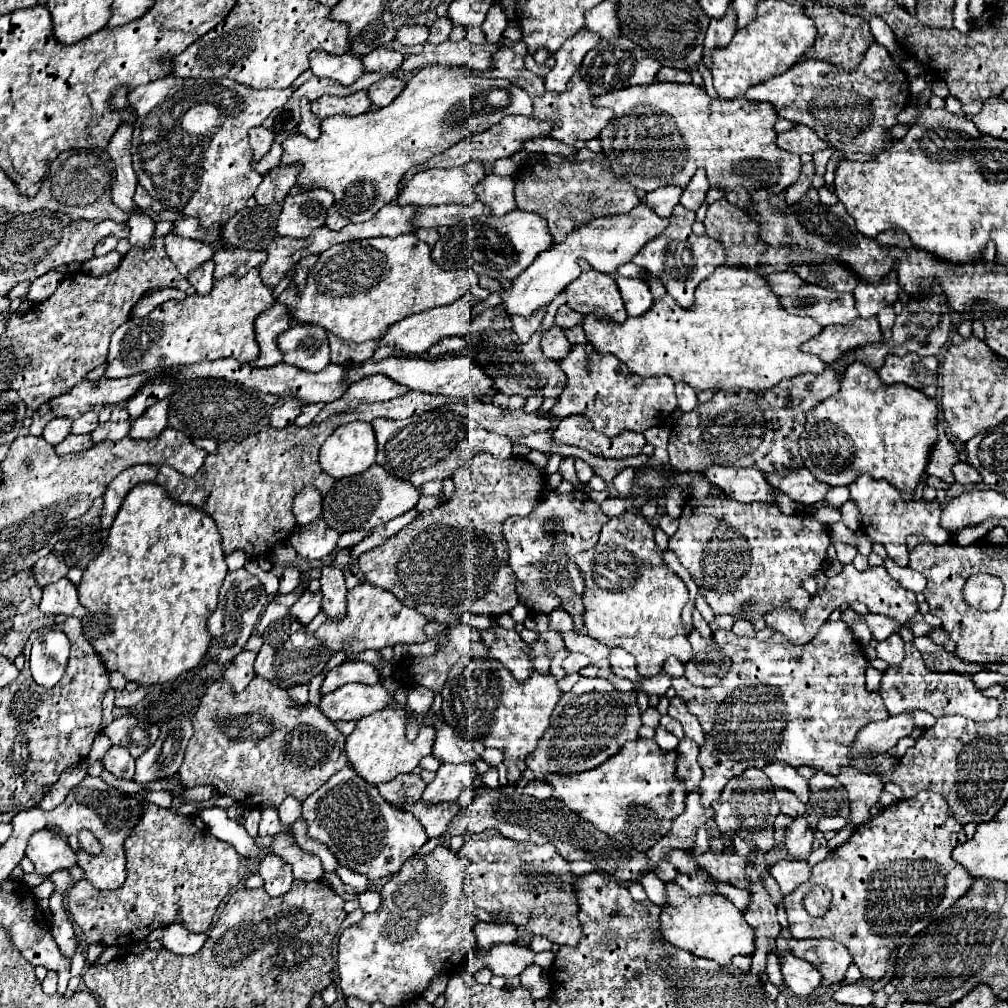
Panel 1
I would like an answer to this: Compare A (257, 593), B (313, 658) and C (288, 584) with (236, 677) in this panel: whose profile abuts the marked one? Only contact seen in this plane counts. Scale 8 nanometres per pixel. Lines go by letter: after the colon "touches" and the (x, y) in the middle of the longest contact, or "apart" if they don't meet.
A: touches (236, 655)
B: touches (253, 664)
C: apart

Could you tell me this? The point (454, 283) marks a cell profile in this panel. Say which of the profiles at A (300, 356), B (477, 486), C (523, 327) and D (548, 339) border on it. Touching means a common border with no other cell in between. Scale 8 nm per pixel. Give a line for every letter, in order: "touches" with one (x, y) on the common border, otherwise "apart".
A: touches (317, 325)
B: apart
C: apart
D: apart

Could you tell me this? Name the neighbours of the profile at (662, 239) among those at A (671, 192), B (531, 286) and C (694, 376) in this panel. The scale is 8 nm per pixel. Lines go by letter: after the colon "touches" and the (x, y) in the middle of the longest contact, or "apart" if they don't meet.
A: touches (672, 211)
B: touches (650, 239)
C: touches (694, 291)

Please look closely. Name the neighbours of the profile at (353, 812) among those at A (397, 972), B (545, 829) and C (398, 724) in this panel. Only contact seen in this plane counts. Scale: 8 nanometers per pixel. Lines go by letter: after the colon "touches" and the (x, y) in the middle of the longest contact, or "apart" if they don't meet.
A: touches (403, 863)
B: touches (421, 847)
C: touches (361, 776)

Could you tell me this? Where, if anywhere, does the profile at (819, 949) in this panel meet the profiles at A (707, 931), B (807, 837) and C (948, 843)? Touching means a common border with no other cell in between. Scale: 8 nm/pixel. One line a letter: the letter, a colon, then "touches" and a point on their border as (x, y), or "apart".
A: apart
B: apart
C: touches (830, 939)

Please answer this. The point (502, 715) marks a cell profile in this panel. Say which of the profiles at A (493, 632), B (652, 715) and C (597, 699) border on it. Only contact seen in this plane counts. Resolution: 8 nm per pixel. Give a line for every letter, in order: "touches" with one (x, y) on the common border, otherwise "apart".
A: touches (526, 679)
B: apart
C: touches (545, 730)

